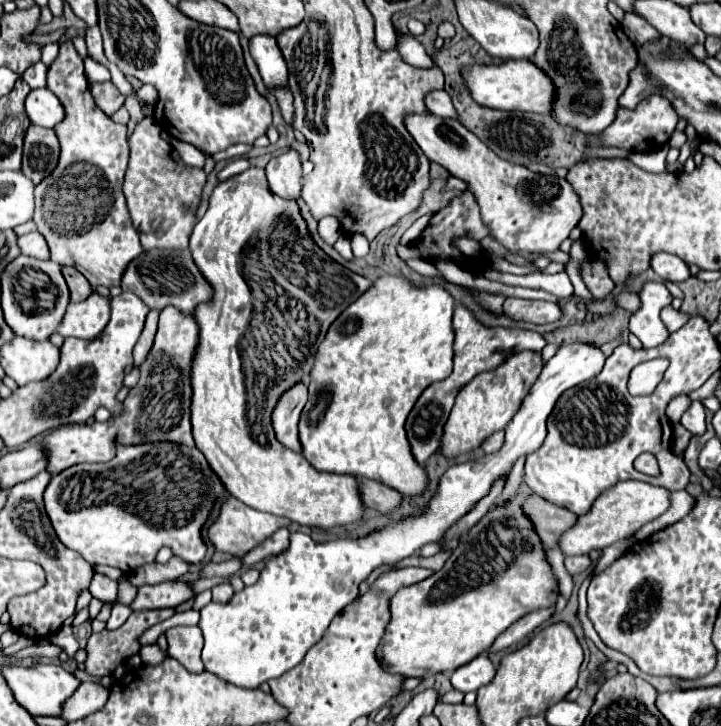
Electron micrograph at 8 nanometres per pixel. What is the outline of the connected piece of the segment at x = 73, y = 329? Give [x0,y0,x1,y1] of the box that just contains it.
[58,294,110,340]

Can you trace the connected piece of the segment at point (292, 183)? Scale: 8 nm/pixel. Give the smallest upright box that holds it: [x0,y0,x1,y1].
[266,150,302,200]

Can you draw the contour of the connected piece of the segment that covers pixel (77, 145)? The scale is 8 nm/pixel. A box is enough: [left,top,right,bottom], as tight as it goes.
[32,40,142,290]

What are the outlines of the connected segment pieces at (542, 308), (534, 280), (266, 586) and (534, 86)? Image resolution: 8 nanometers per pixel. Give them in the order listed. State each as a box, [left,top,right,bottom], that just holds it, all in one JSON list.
[[504,298,562,324],[498,272,574,300],[198,342,605,690],[460,60,554,114]]

